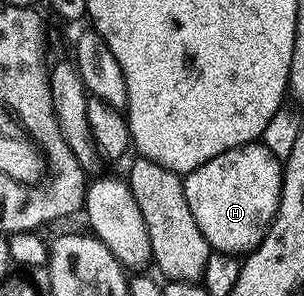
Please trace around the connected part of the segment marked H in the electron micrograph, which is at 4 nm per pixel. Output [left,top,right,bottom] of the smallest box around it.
[183,144,282,256]

